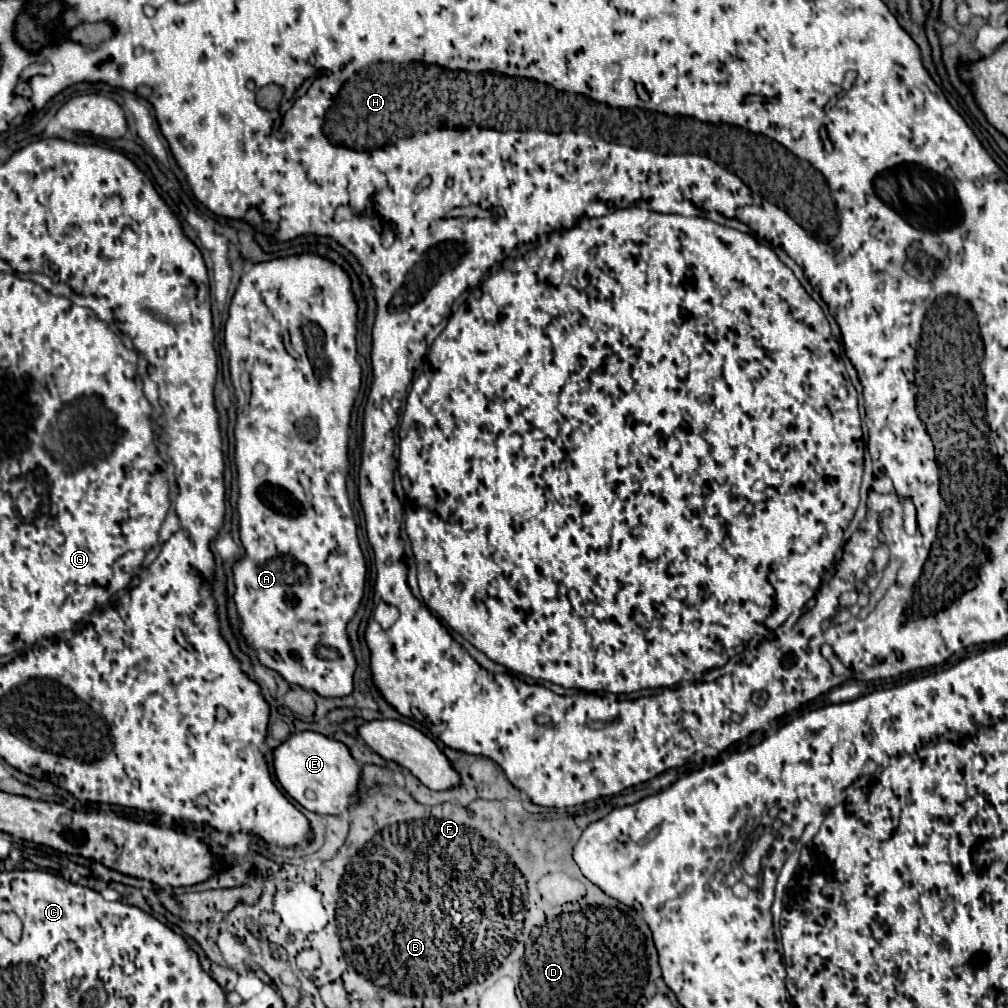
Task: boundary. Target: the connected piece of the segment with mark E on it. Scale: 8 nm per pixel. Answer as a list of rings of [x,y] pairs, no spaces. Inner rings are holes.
[[[314,731],[290,735],[274,753],[274,775],[284,791],[304,809],[320,815],[342,815],[348,805],[356,803],[356,789],[360,783],[360,765],[350,755],[348,747],[336,739],[328,739]]]

